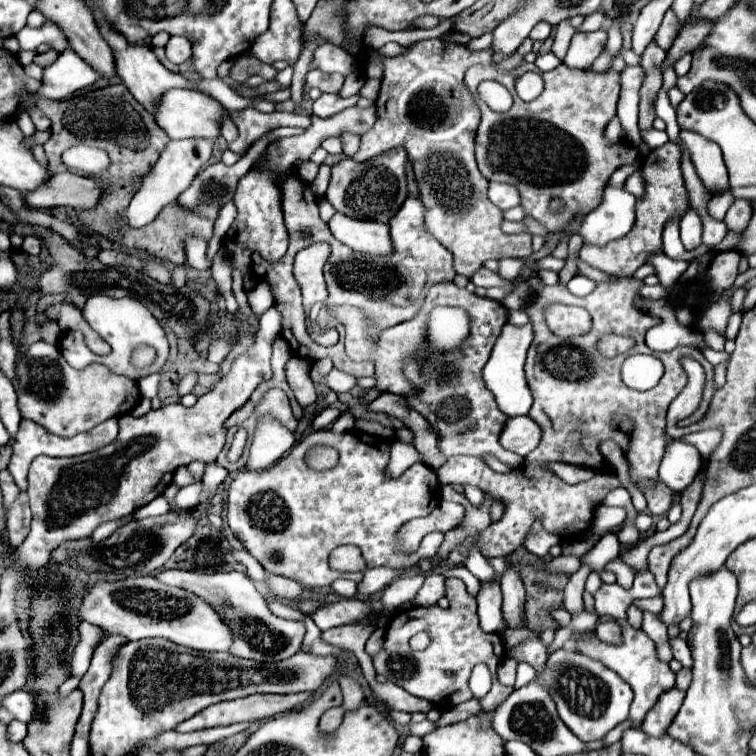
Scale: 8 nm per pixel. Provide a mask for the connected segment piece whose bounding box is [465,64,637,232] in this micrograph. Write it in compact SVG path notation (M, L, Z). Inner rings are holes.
M521 64L517 70L507 72L507 74L497 72L491 66L473 66L467 70L465 84L481 108L481 124L479 124L477 138L475 138L475 154L477 154L479 172L489 182L507 182L507 184L513 184L517 190L521 190L521 200L523 200L523 208L525 208L527 216L533 216L549 232L553 232L553 230L563 230L573 214L577 214L577 212L587 214L589 210L593 210L601 202L601 194L603 194L603 188L605 188L605 182L609 180L609 176L617 170L617 166L633 162L633 158L637 158L637 152L631 148L629 142L619 142L615 146L609 146L603 138L603 130L605 130L607 122L615 116L615 110L617 110L617 100L619 100L619 92L621 92L619 72L615 72L615 70L607 70L607 72L569 70L565 64L559 64L551 72L539 72L545 80L543 94L531 102L523 102L515 94L513 82L517 76L521 76L527 70L539 72L535 68L535 64ZM481 80L501 82L515 96L513 106L503 114L489 110L489 106L485 102L481 102L481 98L477 98L477 86ZM553 198L563 200L563 206L559 210L551 208Z

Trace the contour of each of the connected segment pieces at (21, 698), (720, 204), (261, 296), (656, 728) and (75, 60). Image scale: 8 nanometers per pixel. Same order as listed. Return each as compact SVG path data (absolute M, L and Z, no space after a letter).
M19 690L15 694L9 694L5 700L3 700L3 706L21 722L31 722L35 720L37 716L37 696L25 692L25 690Z
M723 192L723 194L717 194L709 200L707 204L707 210L709 210L709 216L713 218L723 218L725 212L729 210L729 206L735 202L735 196L731 192Z
M257 284L253 290L247 292L249 298L249 306L257 316L263 316L271 306L273 306L273 298L271 298L271 290L267 284Z
M677 686L667 690L665 694L661 694L661 698L655 702L655 706L647 712L647 716L643 720L643 730L651 736L663 736L665 726L669 726L669 722L675 718L677 710L681 708L683 698L685 698L685 692L679 690Z
M67 48L51 66L45 68L39 94L51 100L63 100L73 92L95 84L97 80L101 80L101 74L93 70L83 58L79 58L71 48Z

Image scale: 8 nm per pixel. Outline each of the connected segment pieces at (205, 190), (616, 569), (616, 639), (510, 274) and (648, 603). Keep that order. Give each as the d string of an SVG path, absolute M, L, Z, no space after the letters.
M300 127L275 128L265 140L255 142L255 144L247 150L247 154L245 154L237 164L233 164L233 166L225 166L223 162L217 162L217 164L213 164L213 166L207 166L205 170L201 170L201 172L195 176L195 180L191 182L191 186L185 190L185 194L181 194L181 196L177 198L177 202L179 202L183 208L193 208L193 210L197 210L199 214L207 216L209 220L215 220L219 208L221 208L223 204L227 204L227 202L233 198L233 194L235 194L235 186L237 186L239 178L243 178L243 174L245 174L247 170L251 170L255 158L259 158L261 152L265 152L265 148L267 148L271 142L275 142L279 140L279 138L300 135L304 131L305 130Z
M616 558L608 563L604 570L613 571L617 577L617 583L625 589L630 589L634 581L635 574L633 570L621 561L620 558Z
M605 622L595 628L595 634L601 642L607 644L619 644L621 642L621 626L617 622Z
M508 258L499 262L499 276L507 277L507 280L513 281L518 277L523 267L526 266L526 261L518 258Z
M659 594L659 596L655 596L655 598L635 600L633 604L635 604L637 608L641 608L641 610L649 610L649 612L653 612L653 614L659 614L659 612L663 610L663 596Z

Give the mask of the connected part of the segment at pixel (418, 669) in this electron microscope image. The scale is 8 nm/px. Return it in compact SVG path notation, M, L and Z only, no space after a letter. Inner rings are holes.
M457 578L447 580L447 600L449 600L447 610L439 606L427 606L427 608L415 606L399 612L389 624L389 632L385 636L381 654L373 656L375 672L389 676L393 684L405 688L413 696L429 700L435 706L441 706L441 704L453 706L473 698L473 692L469 690L467 682L473 666L483 662L489 666L489 672L493 676L493 686L487 696L479 698L479 702L485 712L491 712L497 704L501 704L513 692L513 688L501 686L495 674L505 654L505 646L500 635L485 633L479 628L477 602L475 598L469 598L465 584L461 580ZM417 632L427 632L431 640L423 652L411 652L409 648L409 638L411 634L417 634ZM447 672L453 672L453 676L449 676Z

